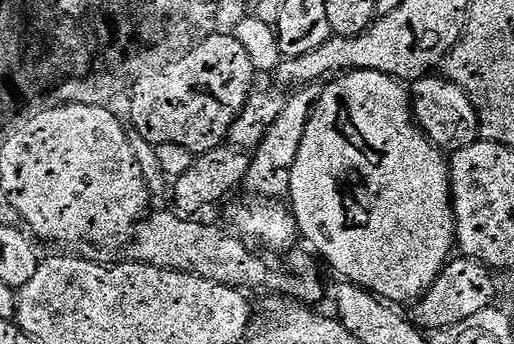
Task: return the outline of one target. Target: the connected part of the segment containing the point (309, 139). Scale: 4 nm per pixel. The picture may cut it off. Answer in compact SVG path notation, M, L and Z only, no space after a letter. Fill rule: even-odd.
M353 70L328 81L327 84L327 87L325 85L322 87L319 101L316 102L315 110L305 128L305 137L301 140L301 148L297 152L297 160L291 173L289 203L291 202L292 211L290 210L290 213L293 215L293 222L299 225L300 232L307 237L308 244L312 246L310 249L324 263L327 261L343 277L343 280L370 290L372 294L391 304L399 304L395 302L414 303L416 298L421 297L424 290L435 283L440 272L446 268L457 246L455 209L451 207L451 167L448 159L445 157L444 151L436 148L416 124L411 109L411 95L408 87L402 81L379 71Z

